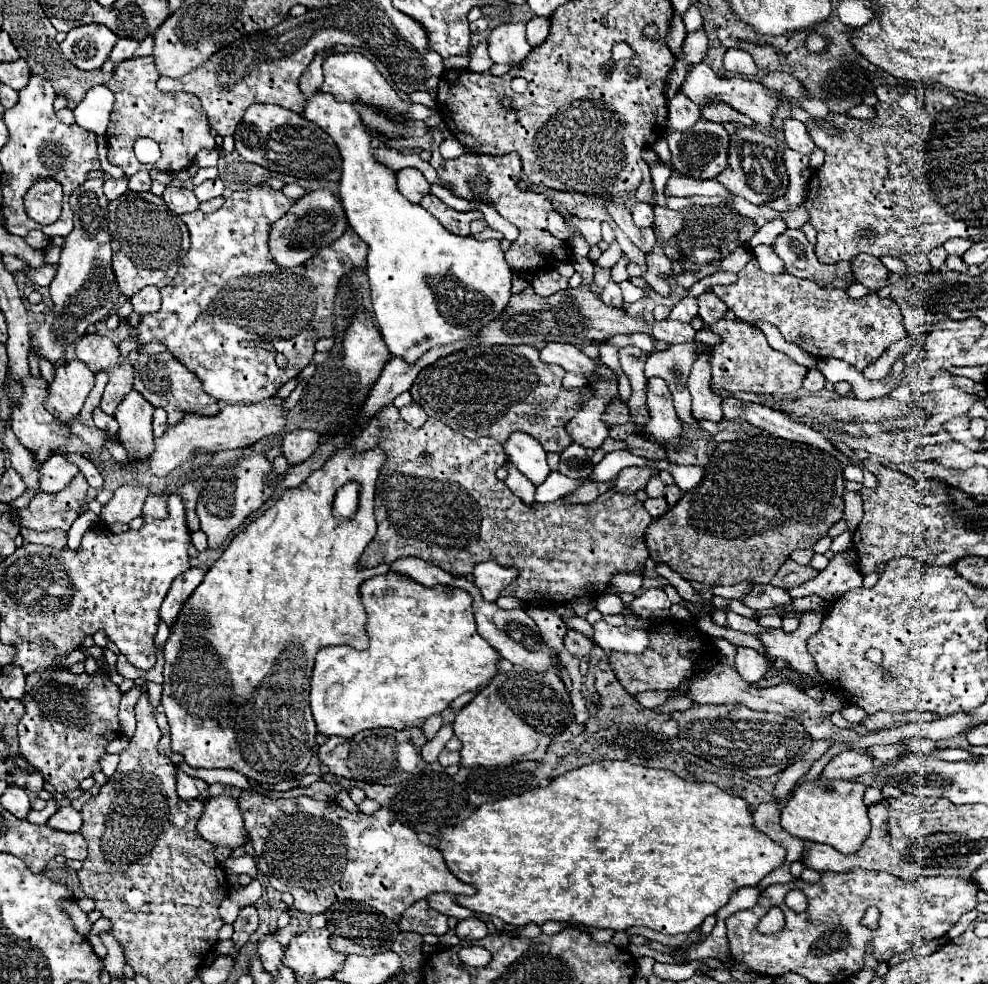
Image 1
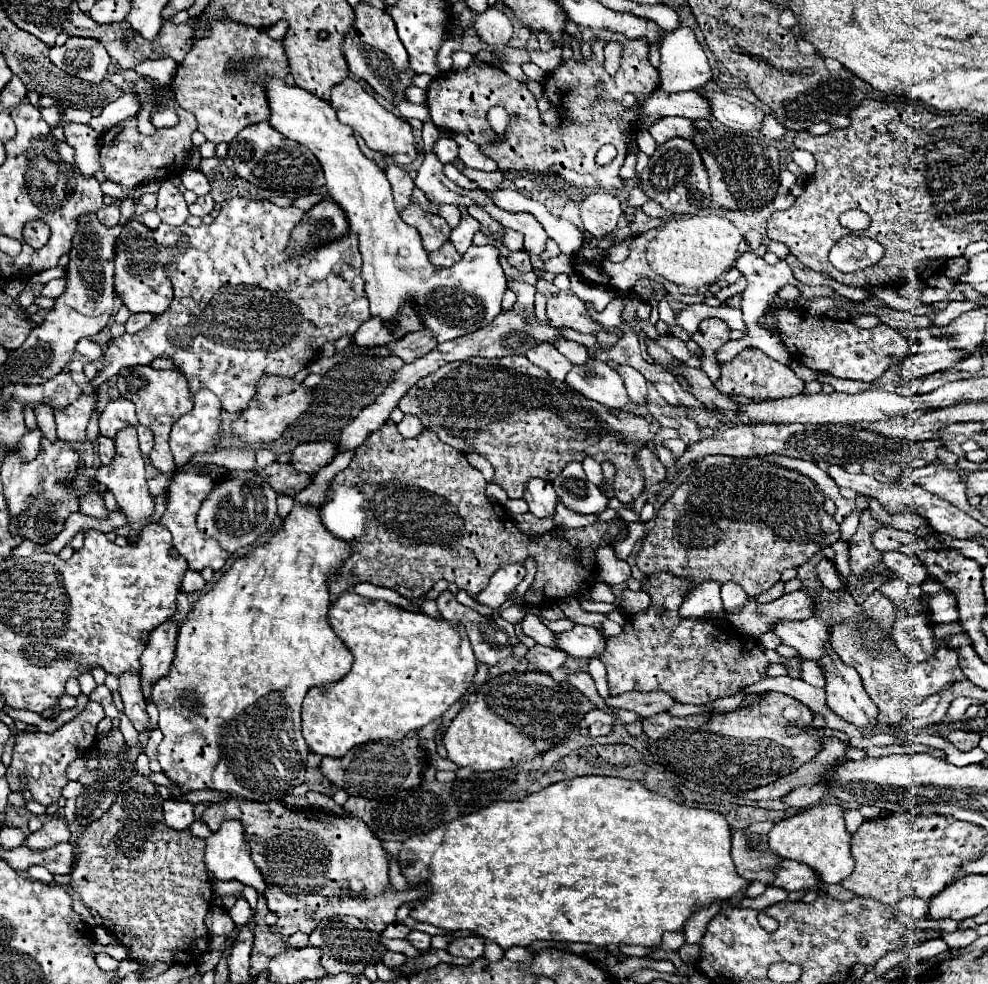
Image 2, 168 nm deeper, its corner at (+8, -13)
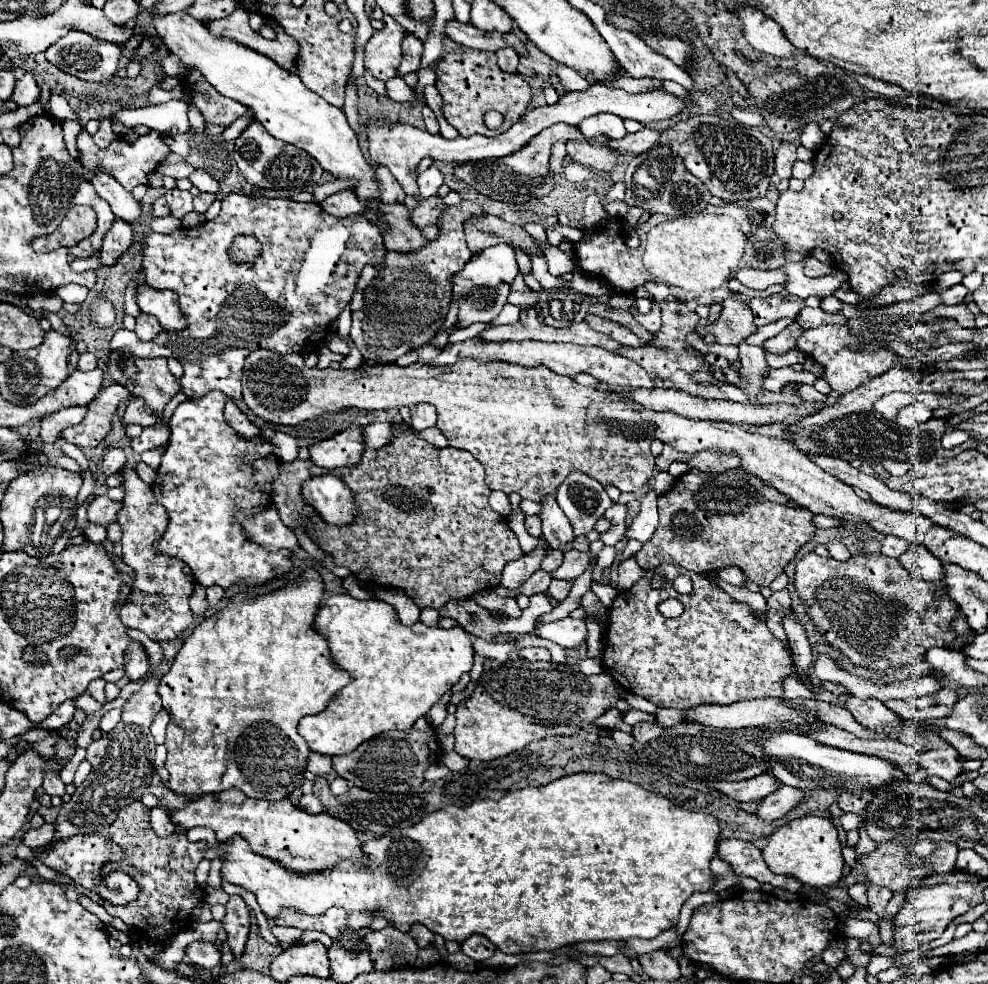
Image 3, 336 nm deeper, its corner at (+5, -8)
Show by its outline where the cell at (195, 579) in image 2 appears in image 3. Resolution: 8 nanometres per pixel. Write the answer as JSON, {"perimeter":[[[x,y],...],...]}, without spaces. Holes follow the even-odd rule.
{"perimeter":[[[198,582],[194,584],[194,598],[190,598],[190,608],[194,616],[204,616],[208,610],[208,602],[206,602],[206,588],[200,586]]]}

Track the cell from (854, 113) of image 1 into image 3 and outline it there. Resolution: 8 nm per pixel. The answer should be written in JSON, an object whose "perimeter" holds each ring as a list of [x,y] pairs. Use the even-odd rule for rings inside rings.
{"perimeter":[[[808,124],[802,134],[800,134],[800,144],[804,148],[810,148],[812,152],[816,152],[822,144],[824,144],[824,134],[820,132],[818,124]]]}

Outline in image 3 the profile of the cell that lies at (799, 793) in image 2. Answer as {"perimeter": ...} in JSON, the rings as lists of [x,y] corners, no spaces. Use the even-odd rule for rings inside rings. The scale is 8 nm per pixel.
{"perimeter":[[[782,786],[780,790],[768,794],[760,802],[760,806],[756,810],[756,816],[762,818],[762,820],[766,820],[766,822],[778,820],[778,818],[786,816],[798,804],[800,798],[802,798],[802,790],[790,788],[790,786]]]}

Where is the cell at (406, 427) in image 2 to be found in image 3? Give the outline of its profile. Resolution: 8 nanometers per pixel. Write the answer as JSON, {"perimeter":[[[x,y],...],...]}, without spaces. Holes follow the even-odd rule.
{"perimeter":[[[418,404],[410,408],[412,412],[412,428],[414,430],[424,430],[436,424],[436,410],[430,404]]]}

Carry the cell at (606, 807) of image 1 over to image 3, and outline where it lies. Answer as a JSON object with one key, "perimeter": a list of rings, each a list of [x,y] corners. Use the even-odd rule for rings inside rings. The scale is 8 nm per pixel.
{"perimeter":[[[572,774],[558,778],[546,786],[538,788],[522,788],[514,792],[506,792],[500,800],[476,800],[470,806],[458,808],[458,806],[444,806],[442,810],[436,810],[434,814],[428,814],[422,818],[422,822],[408,826],[408,828],[398,828],[390,830],[390,834],[382,834],[380,838],[372,838],[362,846],[364,856],[368,862],[338,862],[336,868],[322,870],[322,872],[310,872],[310,874],[296,874],[290,872],[288,868],[282,868],[280,862],[272,858],[264,858],[260,854],[254,854],[248,846],[248,842],[240,836],[232,838],[226,844],[220,844],[220,848],[210,848],[206,850],[204,858],[222,860],[222,876],[236,884],[242,886],[244,890],[252,892],[262,908],[262,912],[268,918],[276,918],[276,914],[284,908],[302,912],[302,914],[322,914],[324,910],[338,906],[344,908],[346,912],[376,912],[378,916],[384,916],[394,928],[400,932],[410,932],[414,924],[426,926],[430,932],[440,934],[444,940],[454,940],[454,942],[464,942],[472,934],[482,934],[486,936],[498,950],[504,954],[526,954],[526,952],[542,952],[542,950],[558,950],[566,944],[574,942],[584,942],[584,940],[626,940],[626,938],[656,938],[660,932],[676,926],[680,908],[692,896],[694,892],[708,892],[712,890],[714,876],[710,872],[710,860],[716,856],[716,842],[718,842],[720,826],[716,818],[710,818],[708,814],[702,812],[690,812],[674,806],[668,798],[662,794],[654,794],[644,790],[638,784],[626,782],[626,780],[612,780],[604,774]]]}

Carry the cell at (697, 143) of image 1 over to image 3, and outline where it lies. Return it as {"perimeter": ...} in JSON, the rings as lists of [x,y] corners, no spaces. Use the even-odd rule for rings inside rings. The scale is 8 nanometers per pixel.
{"perimeter":[[[654,146],[640,158],[642,158],[640,166],[634,170],[632,178],[624,176],[624,182],[626,182],[624,202],[628,204],[628,208],[638,206],[638,208],[644,208],[646,212],[664,214],[664,216],[672,216],[672,218],[694,216],[694,214],[704,212],[712,194],[696,176],[692,176],[684,168],[684,164],[678,156],[674,156],[666,146]]]}

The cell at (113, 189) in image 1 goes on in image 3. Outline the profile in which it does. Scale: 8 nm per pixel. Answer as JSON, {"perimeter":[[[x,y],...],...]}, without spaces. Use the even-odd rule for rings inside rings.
{"perimeter":[[[116,220],[104,236],[104,244],[102,244],[102,250],[100,250],[102,264],[104,266],[114,266],[118,262],[118,258],[122,254],[126,254],[126,250],[130,248],[132,242],[134,242],[132,226],[122,222],[122,220]]]}

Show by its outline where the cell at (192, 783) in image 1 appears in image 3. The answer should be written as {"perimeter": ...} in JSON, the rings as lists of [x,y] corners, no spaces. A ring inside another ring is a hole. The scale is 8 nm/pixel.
{"perimeter":[[[150,808],[150,826],[154,832],[158,832],[160,836],[170,836],[176,832],[176,824],[172,824],[168,810],[166,808]]]}

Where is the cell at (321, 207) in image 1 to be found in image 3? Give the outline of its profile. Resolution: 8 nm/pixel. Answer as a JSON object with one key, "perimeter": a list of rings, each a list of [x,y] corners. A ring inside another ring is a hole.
{"perimeter":[[[342,190],[338,194],[328,196],[322,204],[320,204],[328,214],[332,216],[350,216],[350,214],[364,214],[364,210],[368,208],[368,202],[358,200],[356,194],[352,190]]]}

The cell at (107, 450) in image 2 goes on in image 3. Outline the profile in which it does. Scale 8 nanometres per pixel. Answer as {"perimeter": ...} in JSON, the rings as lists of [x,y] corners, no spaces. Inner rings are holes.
{"perimeter":[[[110,448],[110,450],[106,452],[104,460],[102,460],[102,472],[104,472],[106,476],[116,474],[116,472],[120,472],[120,470],[124,468],[124,464],[126,464],[124,452],[122,452],[120,448]]]}

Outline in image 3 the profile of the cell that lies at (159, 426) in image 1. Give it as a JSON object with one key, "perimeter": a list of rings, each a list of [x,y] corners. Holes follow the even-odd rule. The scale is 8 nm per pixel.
{"perimeter":[[[158,422],[158,424],[150,426],[150,428],[144,428],[138,438],[130,440],[130,444],[132,444],[132,450],[134,450],[134,452],[142,454],[142,452],[146,452],[146,450],[164,446],[164,444],[168,442],[168,438],[170,438],[168,426],[164,426],[162,422]]]}

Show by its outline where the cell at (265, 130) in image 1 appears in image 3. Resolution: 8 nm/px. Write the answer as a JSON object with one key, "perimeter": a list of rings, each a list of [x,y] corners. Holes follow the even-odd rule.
{"perimeter":[[[260,122],[250,124],[238,138],[234,148],[234,160],[246,178],[248,184],[258,188],[274,188],[274,190],[304,190],[308,186],[316,186],[322,178],[320,164],[304,150],[298,150],[286,142],[270,136]]]}

